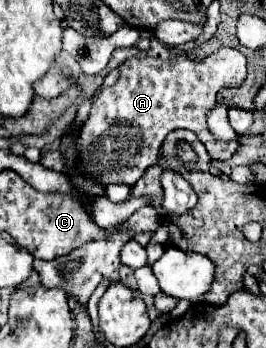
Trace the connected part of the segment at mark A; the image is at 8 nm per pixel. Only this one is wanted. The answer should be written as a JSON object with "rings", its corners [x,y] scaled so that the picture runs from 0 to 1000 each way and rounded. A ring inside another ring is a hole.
{"rings":[[[831,138],[763,178],[718,178],[688,161],[650,178],[613,178],[568,161],[462,178],[447,230],[410,253],[380,253],[350,276],[335,339],[305,362],[305,385],[282,397],[297,448],[289,489],[387,534],[508,534],[538,494],[590,466],[613,397],[658,368],[726,374],[801,460],[868,454],[891,431],[891,408],[801,397],[778,362],[778,328],[816,299],[816,264],[838,247],[906,247],[921,218],[929,167],[883,138]]]}

